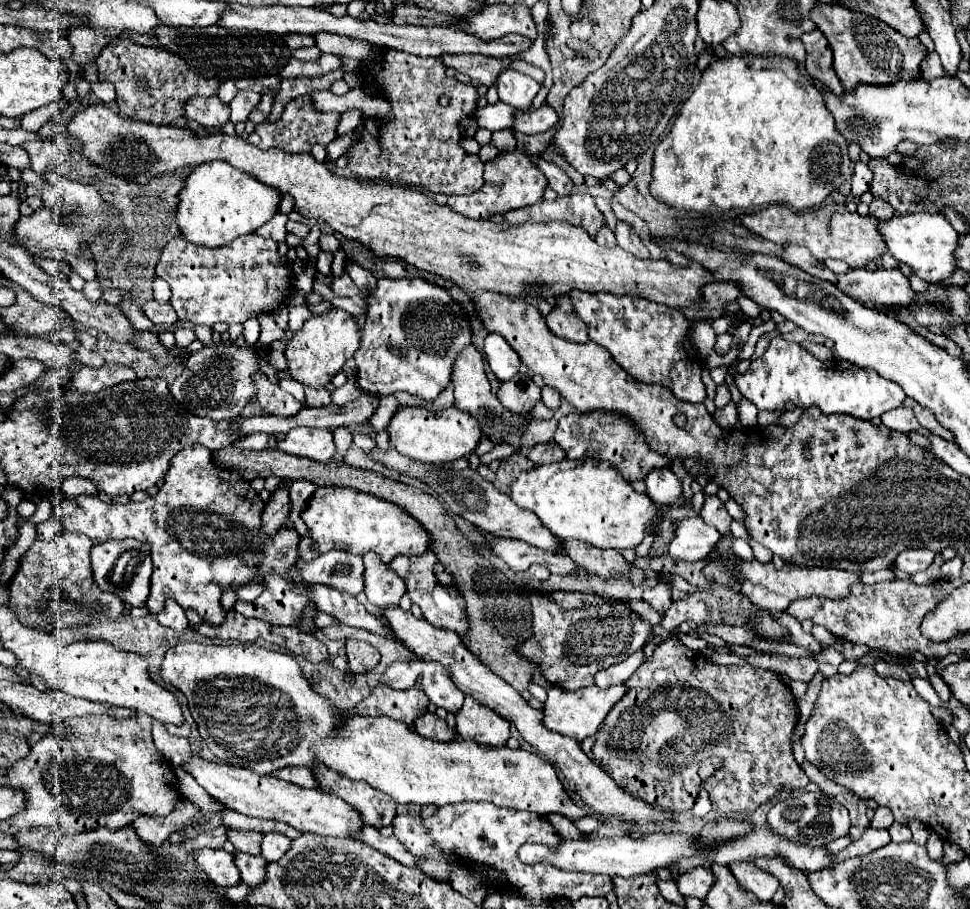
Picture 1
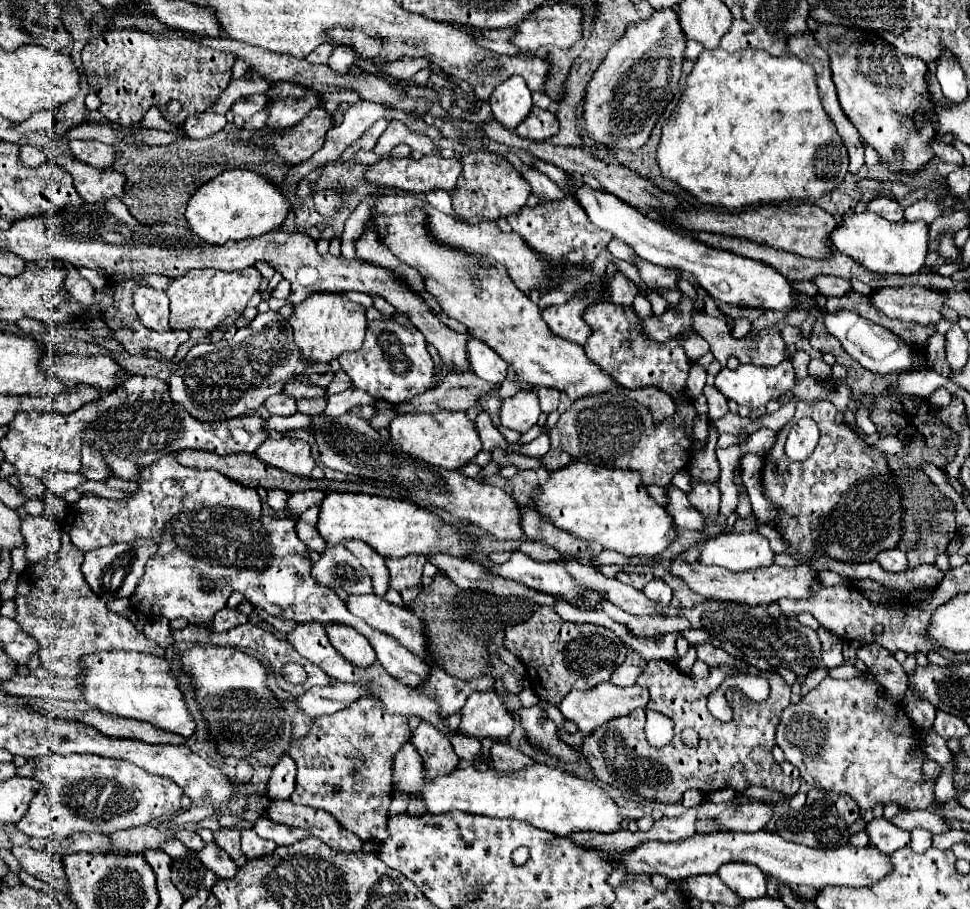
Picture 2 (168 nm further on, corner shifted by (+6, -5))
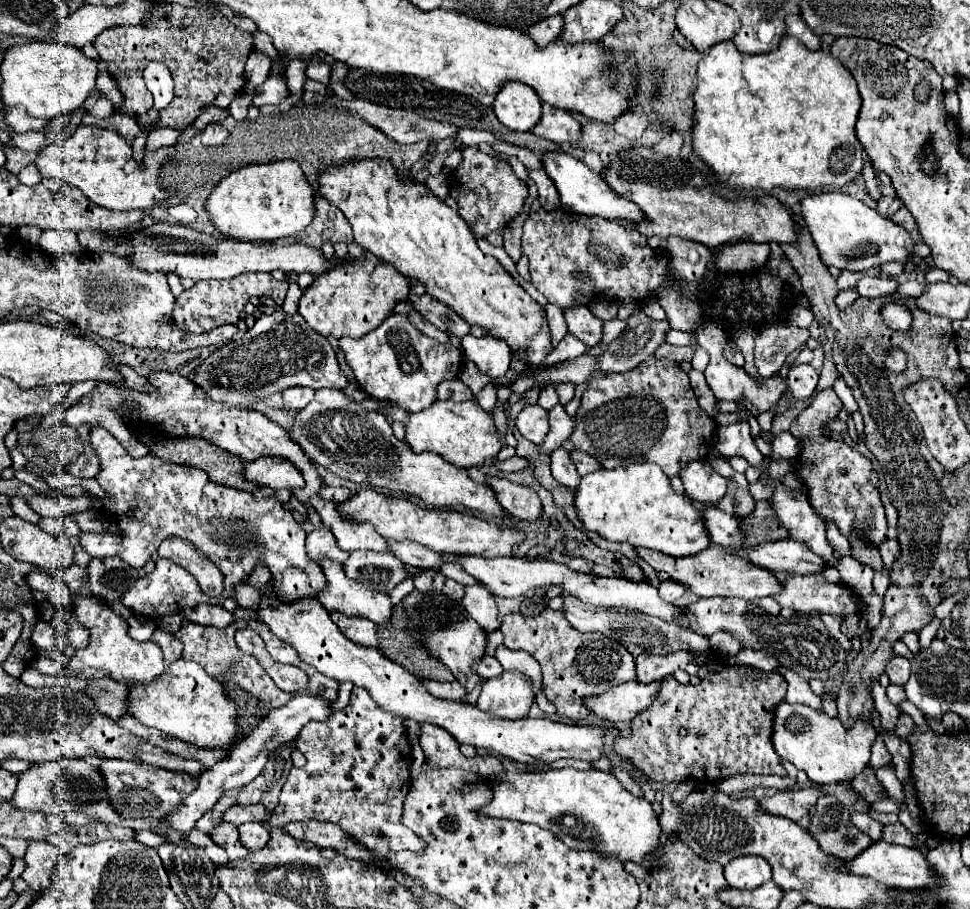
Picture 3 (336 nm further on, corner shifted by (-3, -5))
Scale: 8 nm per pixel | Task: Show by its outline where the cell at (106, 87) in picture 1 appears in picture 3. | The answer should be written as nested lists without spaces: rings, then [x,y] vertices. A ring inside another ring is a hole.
[[[98,96],[96,98],[96,102],[94,102],[94,106],[88,110],[92,116],[96,116],[96,118],[110,118],[110,116],[114,116],[114,106],[112,106],[112,102],[106,98],[106,96]]]

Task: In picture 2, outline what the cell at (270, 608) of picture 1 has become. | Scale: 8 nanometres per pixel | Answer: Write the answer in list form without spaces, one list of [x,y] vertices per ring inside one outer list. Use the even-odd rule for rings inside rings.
[[[223,608],[223,610],[219,610],[219,614],[215,614],[213,616],[213,622],[211,622],[211,630],[215,630],[215,632],[225,632],[225,630],[229,630],[229,628],[235,628],[235,626],[239,626],[239,624],[245,624],[249,618],[243,614],[243,612],[239,612],[239,610],[231,610],[231,608]]]

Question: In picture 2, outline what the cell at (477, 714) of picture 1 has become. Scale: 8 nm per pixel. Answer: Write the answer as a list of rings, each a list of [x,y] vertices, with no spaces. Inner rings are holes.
[[[473,692],[461,708],[459,732],[471,738],[503,742],[513,730],[513,716],[495,692]]]

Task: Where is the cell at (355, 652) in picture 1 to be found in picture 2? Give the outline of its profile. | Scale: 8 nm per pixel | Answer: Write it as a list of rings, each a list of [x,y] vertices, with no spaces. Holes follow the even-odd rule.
[[[325,626],[331,646],[343,654],[347,662],[359,668],[369,668],[375,664],[375,652],[365,636],[349,626]]]

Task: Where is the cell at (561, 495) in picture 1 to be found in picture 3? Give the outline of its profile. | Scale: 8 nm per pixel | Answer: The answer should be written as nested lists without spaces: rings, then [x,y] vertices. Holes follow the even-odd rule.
[[[652,462],[586,474],[576,490],[576,510],[586,530],[612,542],[628,542],[670,556],[698,554],[712,544],[704,514],[686,494],[674,492],[668,476]]]

